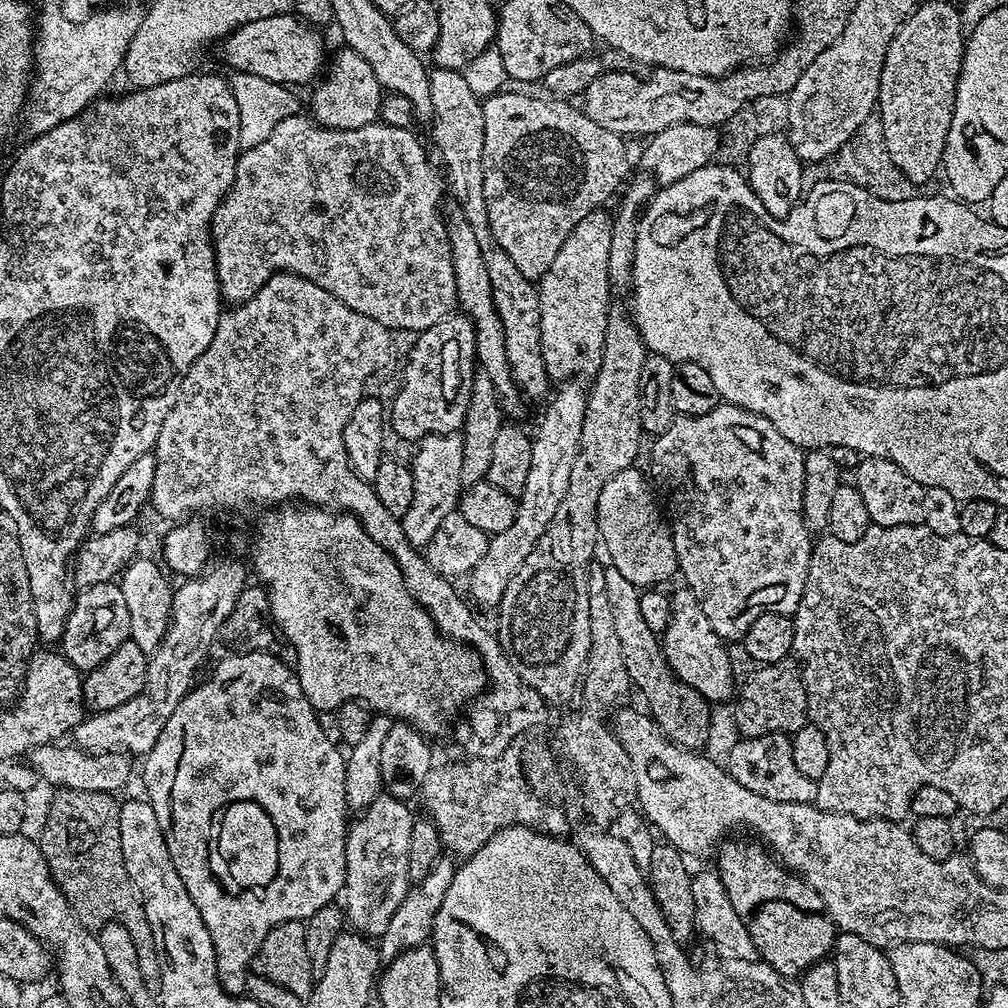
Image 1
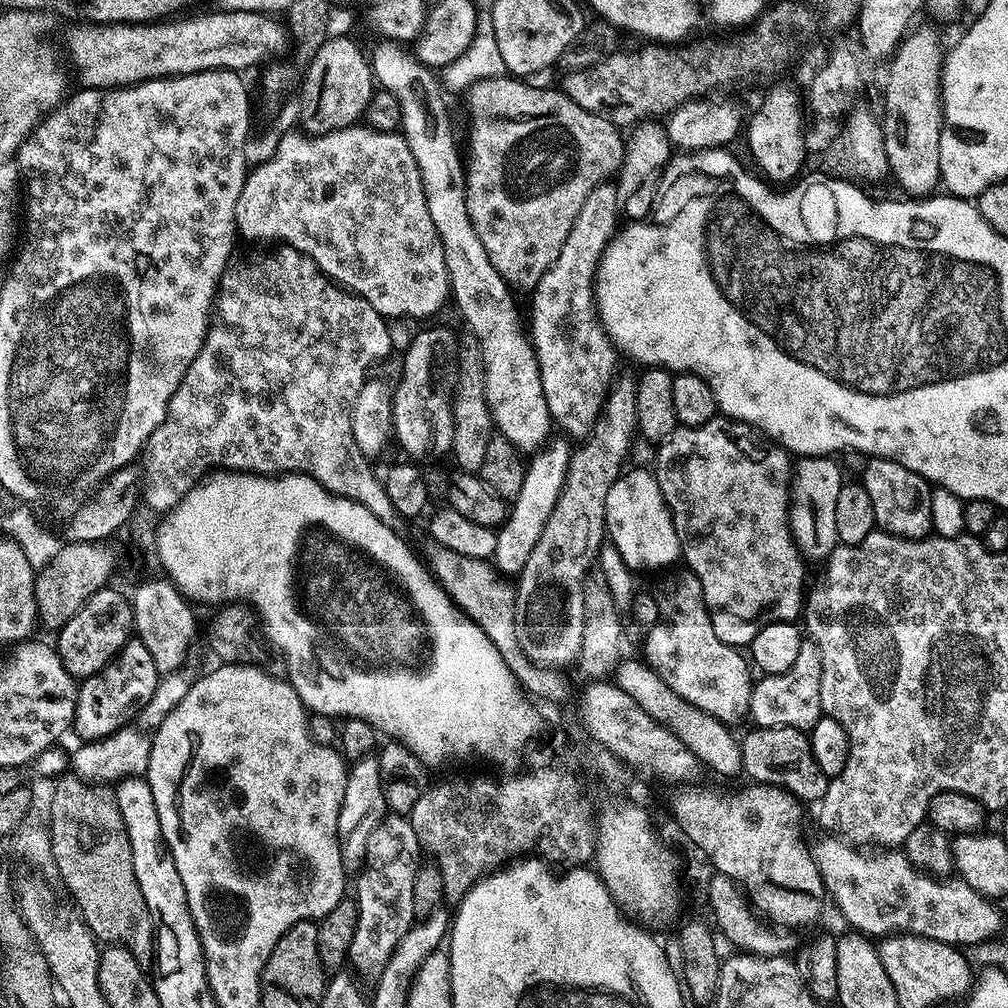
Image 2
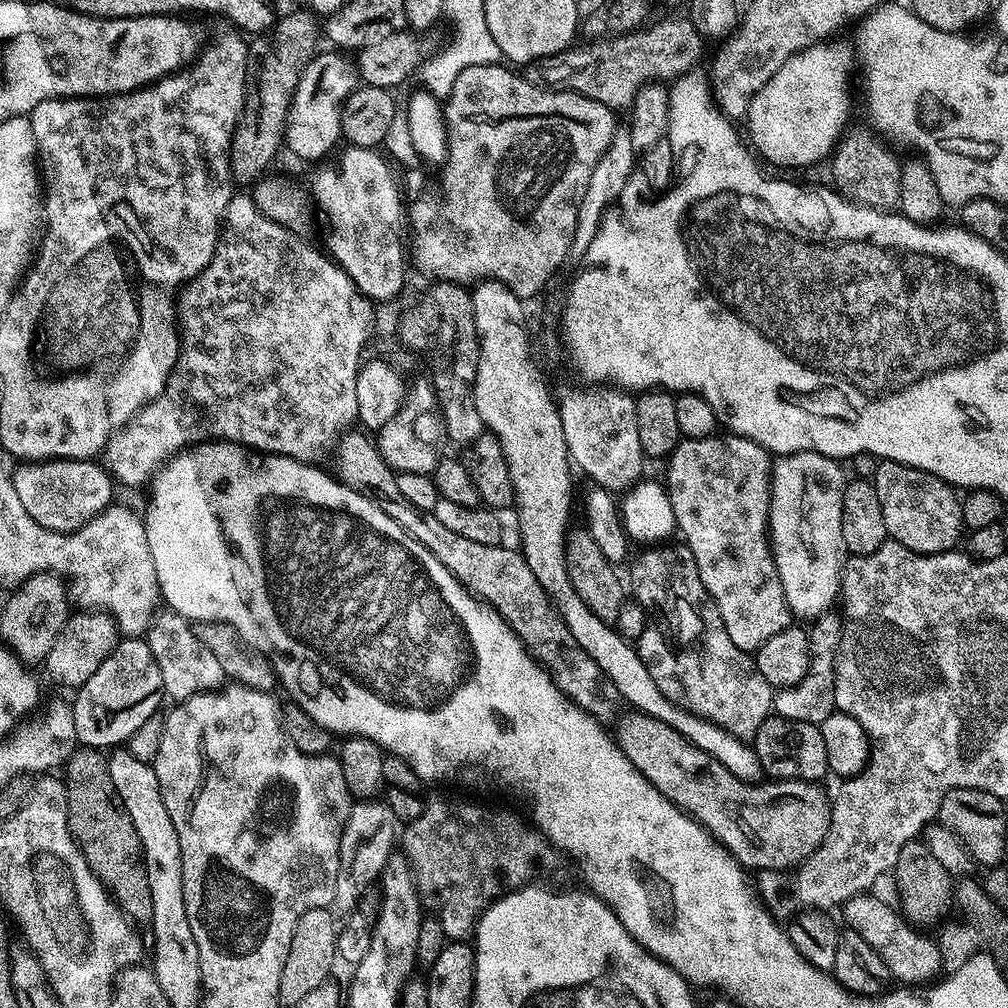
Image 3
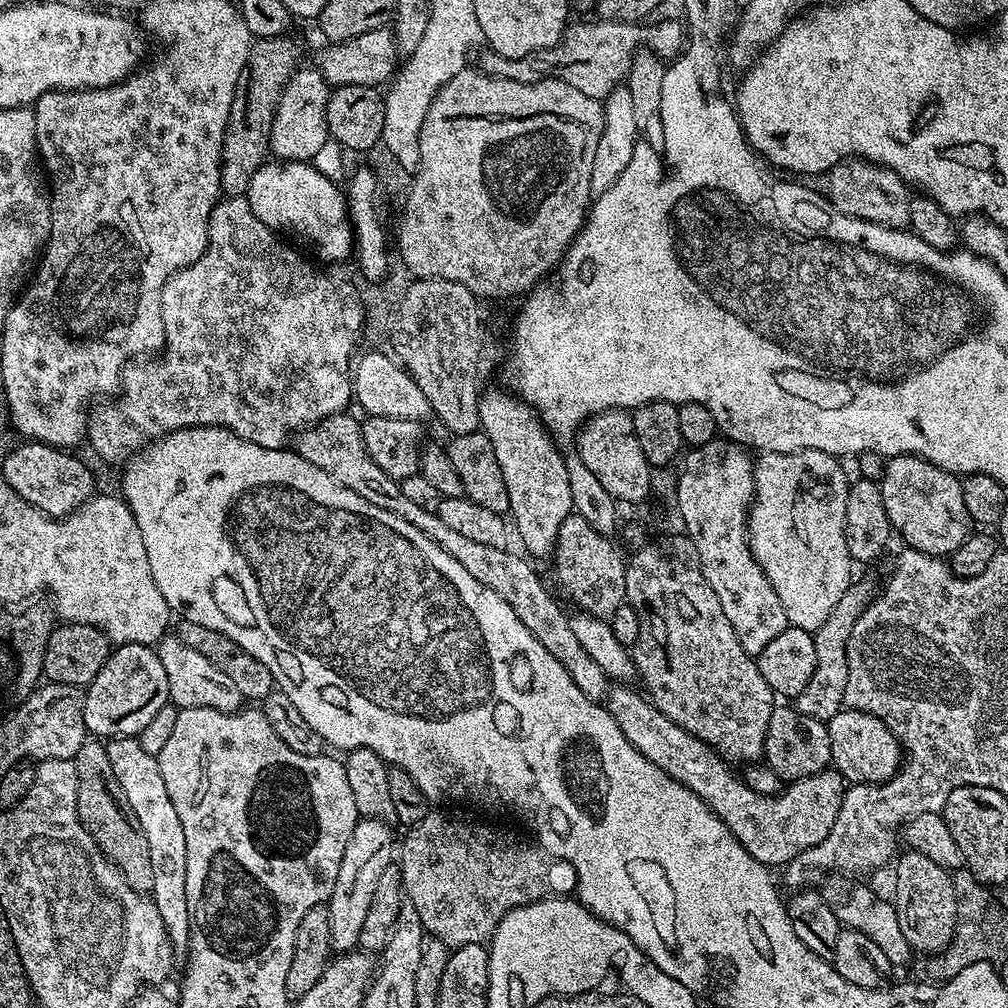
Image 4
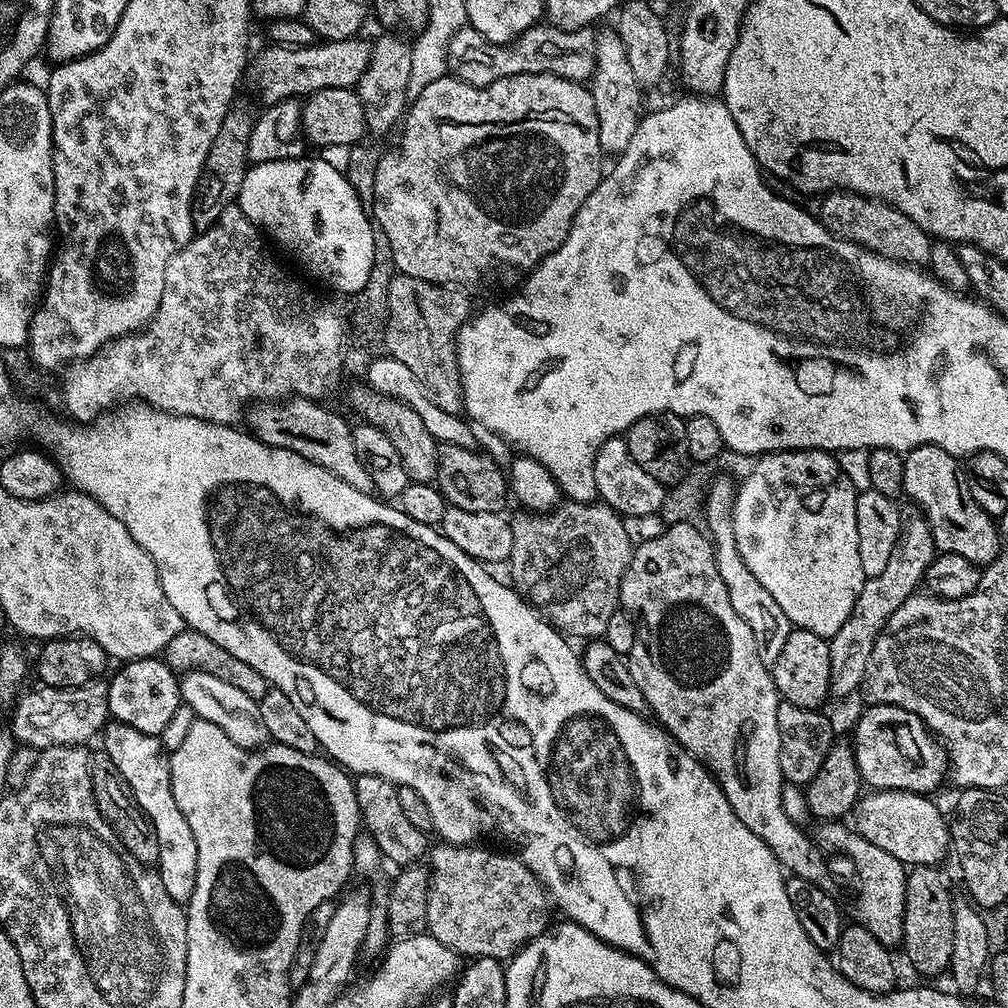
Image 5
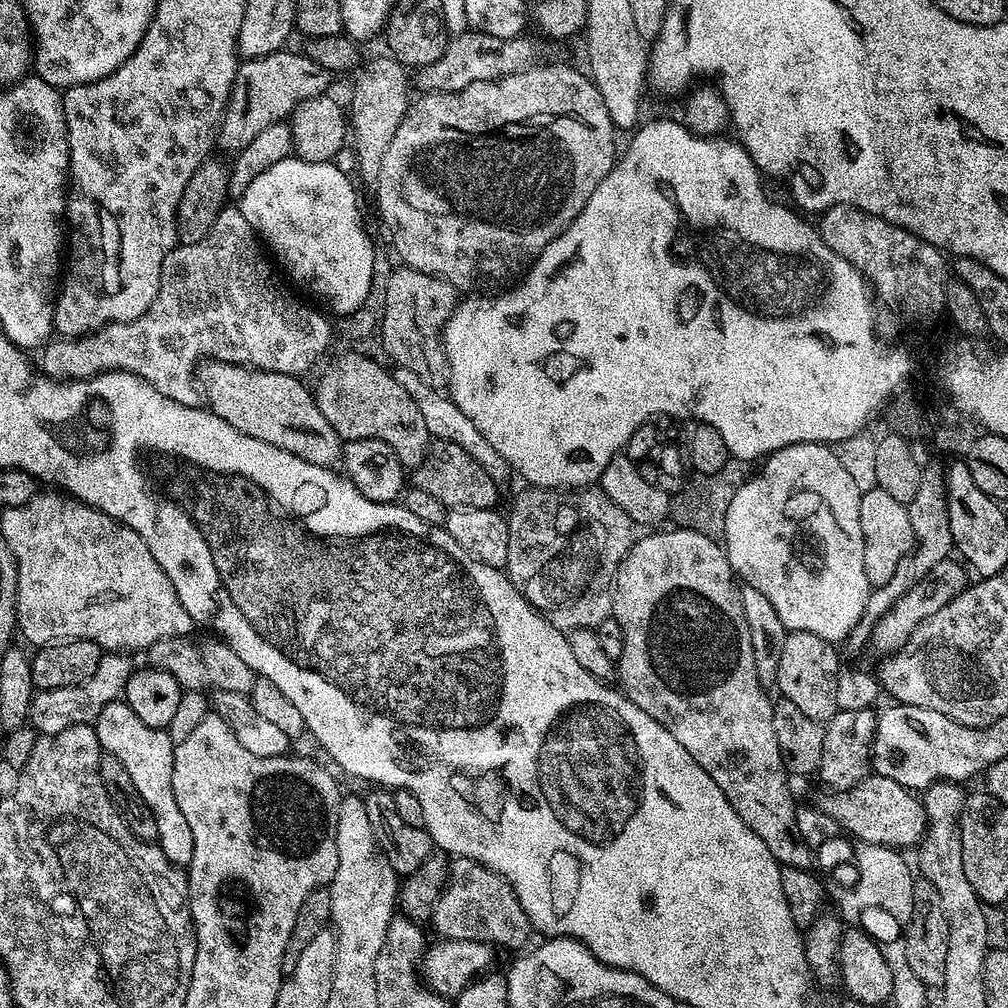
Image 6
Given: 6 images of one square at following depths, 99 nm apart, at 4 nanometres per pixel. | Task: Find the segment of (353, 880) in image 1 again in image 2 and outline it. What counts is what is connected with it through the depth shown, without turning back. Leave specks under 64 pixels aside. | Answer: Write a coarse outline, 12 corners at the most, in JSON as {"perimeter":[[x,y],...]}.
{"perimeter":[[385,815],[355,877],[348,951],[380,979],[416,920],[421,863],[408,816]]}

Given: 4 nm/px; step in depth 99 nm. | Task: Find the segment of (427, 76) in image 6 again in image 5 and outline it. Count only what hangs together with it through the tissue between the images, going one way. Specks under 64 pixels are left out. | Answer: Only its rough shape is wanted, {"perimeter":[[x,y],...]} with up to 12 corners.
{"perimeter":[[551,22],[511,44],[463,26],[449,38],[456,79],[511,76],[591,81],[597,33]]}

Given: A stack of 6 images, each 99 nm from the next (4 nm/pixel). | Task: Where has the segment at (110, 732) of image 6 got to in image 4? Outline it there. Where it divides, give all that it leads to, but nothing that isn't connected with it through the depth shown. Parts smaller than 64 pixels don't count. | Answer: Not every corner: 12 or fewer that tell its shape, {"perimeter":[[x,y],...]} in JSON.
{"perimeter":[[134,736],[107,745],[146,834],[152,901],[187,957],[186,833],[160,761]]}

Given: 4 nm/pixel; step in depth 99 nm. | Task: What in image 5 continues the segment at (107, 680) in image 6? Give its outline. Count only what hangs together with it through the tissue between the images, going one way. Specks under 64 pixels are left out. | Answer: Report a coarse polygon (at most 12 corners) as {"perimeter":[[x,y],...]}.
{"perimeter":[[108,685],[36,686],[15,701],[21,745],[84,746],[109,723]]}

